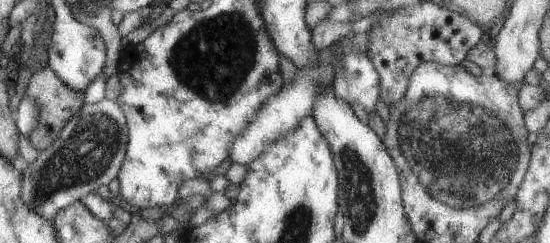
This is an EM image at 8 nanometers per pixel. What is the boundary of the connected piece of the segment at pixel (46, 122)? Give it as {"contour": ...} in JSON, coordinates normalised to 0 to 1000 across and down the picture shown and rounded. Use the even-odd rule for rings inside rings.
{"contour":[[[87,263],[78,284],[62,296],[51,350],[51,399],[58,399],[65,416],[65,432],[73,449],[73,481],[69,481],[65,531],[51,556],[55,588],[71,621],[89,605],[109,539],[118,527],[120,506],[155,432],[153,395],[155,374],[127,366]]]}

